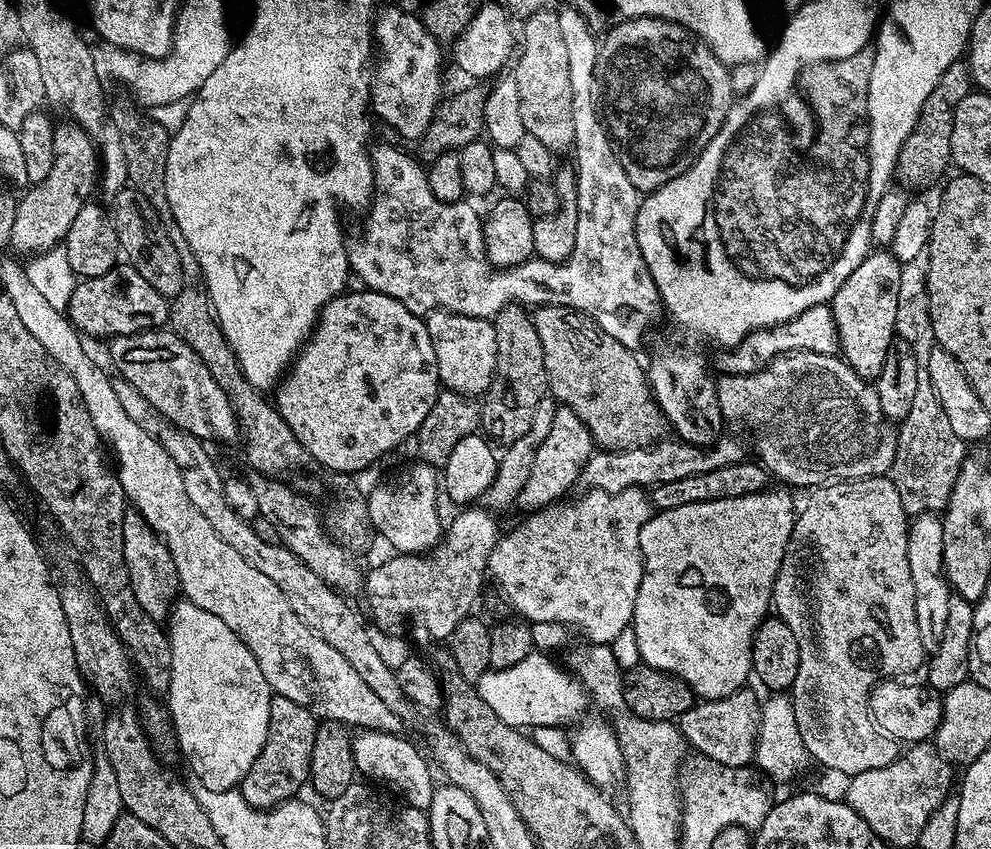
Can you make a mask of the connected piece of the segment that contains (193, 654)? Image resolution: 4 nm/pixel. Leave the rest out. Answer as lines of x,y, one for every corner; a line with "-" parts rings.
180,598
173,603
166,628
168,645
172,647
172,667
170,669
172,677
166,693
166,707
168,713
172,715
172,730
175,743
180,743
180,748
184,751
184,756
188,759
188,764
192,767
193,774
201,780
201,785
205,789
210,791
230,791
235,789
246,778
250,766
254,766
254,758
258,758
258,754
262,754
262,746
266,746
266,734
270,730
270,702
274,695
272,688
267,684
261,667
255,661
254,654
239,640
238,634
234,634
234,631
230,630
230,627
226,626
226,622
222,622
221,618
216,618
214,614
200,609
188,599

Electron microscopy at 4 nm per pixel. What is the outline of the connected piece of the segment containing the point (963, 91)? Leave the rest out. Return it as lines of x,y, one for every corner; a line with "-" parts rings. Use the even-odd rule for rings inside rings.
963,63
951,64
947,70
940,75
940,81
936,89
922,102
918,118
914,122
914,128
904,142
902,142
900,153
896,158
895,179
905,185
916,184
926,180
932,180
944,167
949,167
952,151
950,150
950,134
952,133
952,119
954,110
962,98
973,91
972,77
968,75
968,69

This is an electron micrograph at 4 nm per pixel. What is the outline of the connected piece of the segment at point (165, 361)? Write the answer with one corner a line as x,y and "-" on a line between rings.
149,330
136,332
133,336
111,337
108,352
116,363
119,379
130,382
142,394
152,407
170,424
175,424
183,432
188,432
201,442
208,440
232,440
238,436
238,423
234,406
226,390
214,380
206,363
171,330

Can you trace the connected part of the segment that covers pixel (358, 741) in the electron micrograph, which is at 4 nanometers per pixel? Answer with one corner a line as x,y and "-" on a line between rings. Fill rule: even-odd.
364,730
358,736
360,737
356,736
351,741
355,771
361,777
369,776
369,778
364,777
369,781
377,780
377,782
372,781
377,785
385,784
385,786
380,785
385,789
393,788
393,790
388,790
402,798
403,803
409,804
412,808
427,809
428,803
432,800
434,783
432,784
433,769
430,767
425,753
420,753
410,741
404,740
403,735

